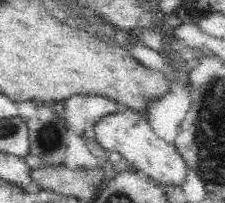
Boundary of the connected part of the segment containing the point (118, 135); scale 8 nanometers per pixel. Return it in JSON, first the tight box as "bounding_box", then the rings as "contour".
{"bounding_box":[94,108,189,187],"contour":[[[127,108],[104,115],[102,119],[98,119],[94,131],[95,139],[100,147],[103,147],[107,153],[111,150],[117,151],[134,166],[134,169],[150,177],[154,183],[159,181],[166,186],[173,185],[174,187],[181,187],[184,183],[186,170],[189,168],[184,158],[174,145],[162,140],[150,127],[146,117],[137,111]]]}

